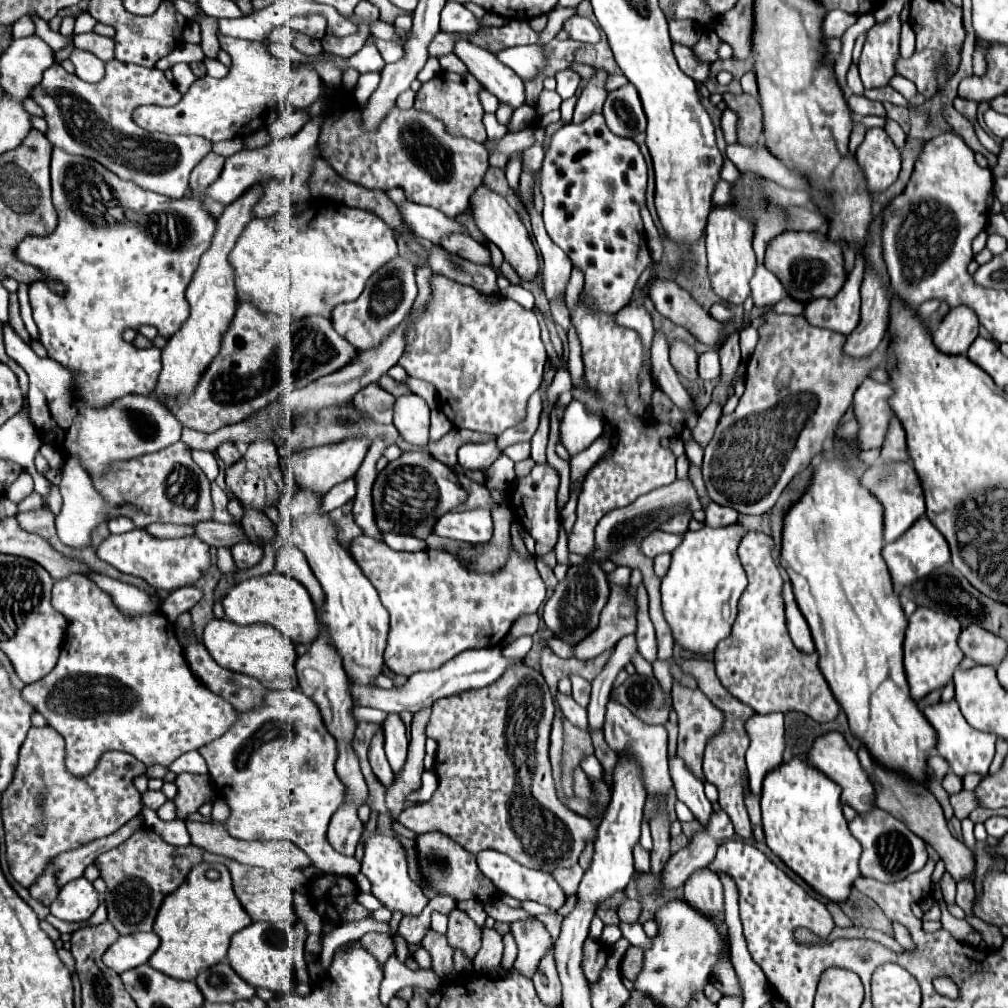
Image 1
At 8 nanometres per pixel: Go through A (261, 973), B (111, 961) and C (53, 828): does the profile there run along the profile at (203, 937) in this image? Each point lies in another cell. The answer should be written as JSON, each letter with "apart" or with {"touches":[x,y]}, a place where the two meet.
{"A":{"touches":[232,937]},"B":{"touches":[158,945]},"C":"apart"}

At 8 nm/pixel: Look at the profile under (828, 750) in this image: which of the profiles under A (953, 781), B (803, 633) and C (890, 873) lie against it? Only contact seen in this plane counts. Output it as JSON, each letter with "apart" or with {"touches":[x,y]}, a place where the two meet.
{"A":"apart","B":"apart","C":{"touches":[869,812]}}

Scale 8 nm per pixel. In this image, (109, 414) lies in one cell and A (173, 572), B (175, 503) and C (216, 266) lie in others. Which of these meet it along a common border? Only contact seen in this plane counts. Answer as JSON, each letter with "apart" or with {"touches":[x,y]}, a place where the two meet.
{"A":"apart","B":{"touches":[135,458]},"C":{"touches":[157,398]}}

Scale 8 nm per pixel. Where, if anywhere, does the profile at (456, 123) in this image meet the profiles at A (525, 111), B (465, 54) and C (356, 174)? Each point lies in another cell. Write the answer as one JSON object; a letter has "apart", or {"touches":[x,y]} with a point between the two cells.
{"A":"apart","B":{"touches":[476,78]},"C":{"touches":[447,129]}}

